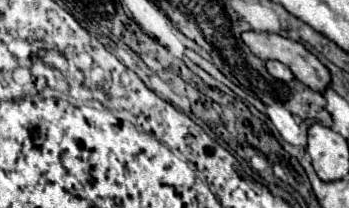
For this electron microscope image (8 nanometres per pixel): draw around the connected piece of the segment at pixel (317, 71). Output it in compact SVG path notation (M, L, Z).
M256 31L242 33L242 41L250 47L250 51L256 57L264 61L276 59L288 65L296 75L296 79L302 81L312 91L324 93L328 89L330 71L302 43L276 33L256 33Z

